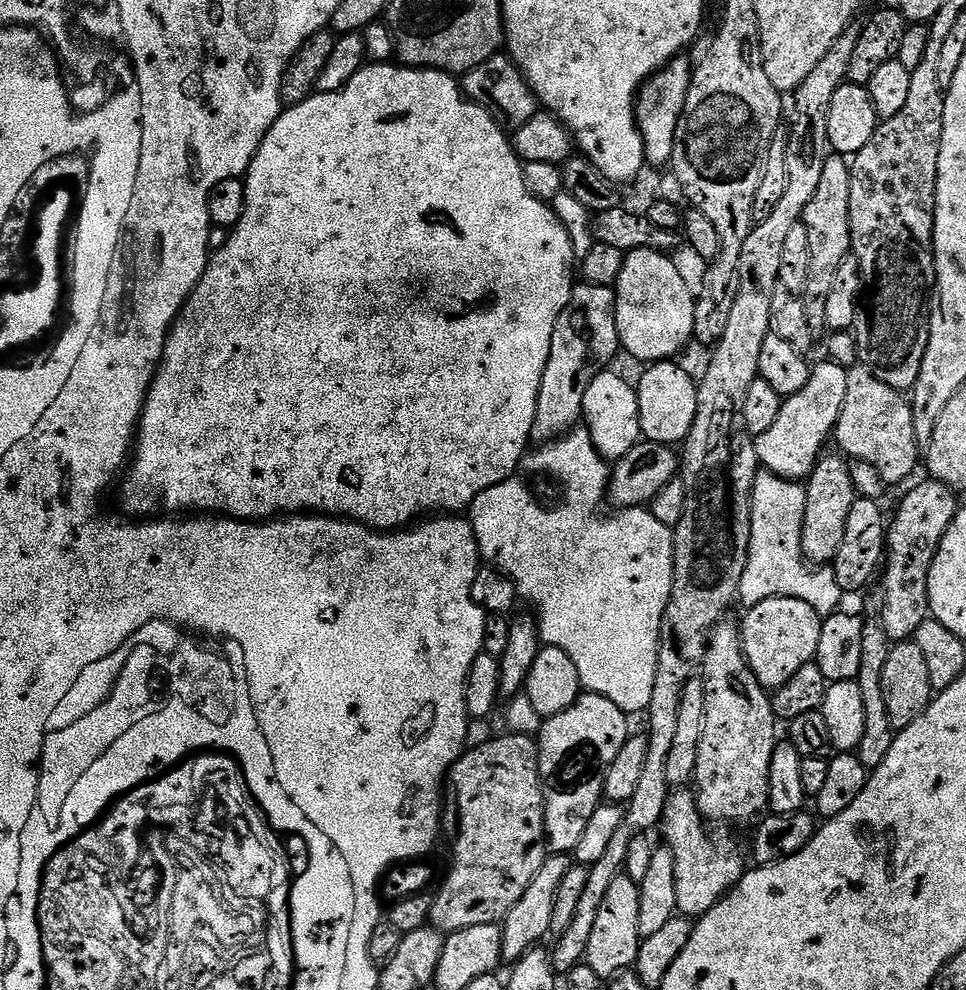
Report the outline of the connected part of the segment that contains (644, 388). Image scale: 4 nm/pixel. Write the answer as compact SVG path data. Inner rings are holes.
M661 360L647 365L635 385L638 394L638 414L640 415L640 435L647 443L683 445L694 426L694 414L698 412L697 381L672 360Z

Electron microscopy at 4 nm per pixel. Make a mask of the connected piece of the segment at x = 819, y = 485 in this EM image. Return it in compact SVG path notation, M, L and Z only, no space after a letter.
M821 455L806 479L806 514L802 522L800 549L804 551L804 559L816 566L831 565L838 554L838 546L842 546L842 534L846 534L846 518L850 514L850 506L858 498L856 487L850 478L848 460L843 455Z

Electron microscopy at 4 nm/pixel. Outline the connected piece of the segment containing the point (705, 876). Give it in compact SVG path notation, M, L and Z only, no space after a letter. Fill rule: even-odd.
M676 790L669 795L662 821L663 843L674 854L674 882L678 886L676 911L679 915L699 918L732 891L744 877L746 865L740 856L723 852L708 837L706 821L696 808L696 798L691 791Z

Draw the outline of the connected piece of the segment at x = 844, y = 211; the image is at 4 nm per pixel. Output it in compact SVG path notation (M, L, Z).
M839 154L829 155L826 166L822 166L822 182L818 182L818 190L814 198L810 198L810 206L804 211L803 224L810 245L810 271L806 273L806 286L802 299L806 306L806 318L810 318L810 330L813 334L825 331L826 302L830 298L830 290L834 290L834 278L838 278L838 266L850 255L852 235L850 234L850 178L852 169L849 161Z

